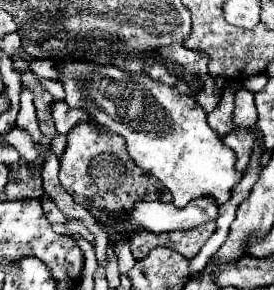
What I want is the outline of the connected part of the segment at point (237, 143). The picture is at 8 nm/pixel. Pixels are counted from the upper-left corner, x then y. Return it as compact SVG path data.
M235 128L233 132L223 136L223 142L227 146L231 146L231 150L237 154L237 168L245 170L247 164L249 164L251 154L253 154L255 142L257 142L255 132L251 132L249 128Z

